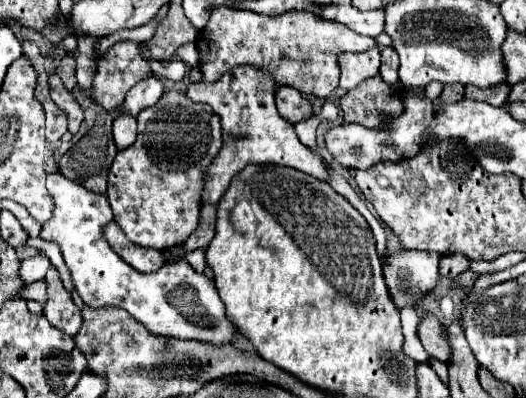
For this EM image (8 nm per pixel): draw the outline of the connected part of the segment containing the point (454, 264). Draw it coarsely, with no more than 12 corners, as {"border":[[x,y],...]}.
{"border":[[443,255],[439,269],[443,277],[455,279],[467,271],[471,261],[457,255]]}

